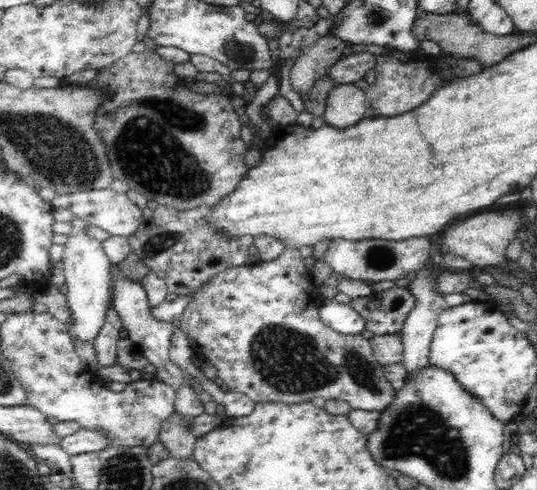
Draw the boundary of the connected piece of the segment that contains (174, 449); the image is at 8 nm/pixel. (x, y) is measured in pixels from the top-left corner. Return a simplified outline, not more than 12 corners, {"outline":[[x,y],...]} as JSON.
{"outline":[[173,411],[159,443],[173,459],[191,459],[197,436],[190,418]]}

